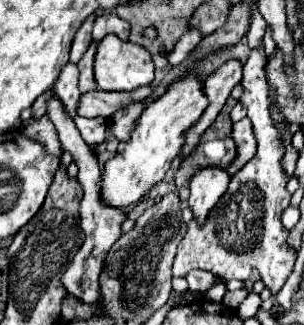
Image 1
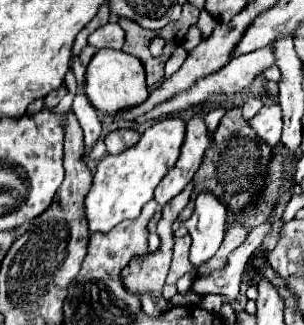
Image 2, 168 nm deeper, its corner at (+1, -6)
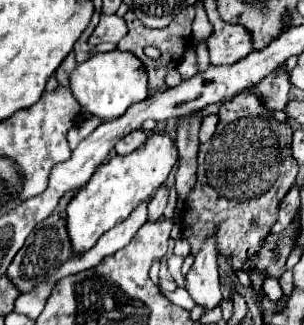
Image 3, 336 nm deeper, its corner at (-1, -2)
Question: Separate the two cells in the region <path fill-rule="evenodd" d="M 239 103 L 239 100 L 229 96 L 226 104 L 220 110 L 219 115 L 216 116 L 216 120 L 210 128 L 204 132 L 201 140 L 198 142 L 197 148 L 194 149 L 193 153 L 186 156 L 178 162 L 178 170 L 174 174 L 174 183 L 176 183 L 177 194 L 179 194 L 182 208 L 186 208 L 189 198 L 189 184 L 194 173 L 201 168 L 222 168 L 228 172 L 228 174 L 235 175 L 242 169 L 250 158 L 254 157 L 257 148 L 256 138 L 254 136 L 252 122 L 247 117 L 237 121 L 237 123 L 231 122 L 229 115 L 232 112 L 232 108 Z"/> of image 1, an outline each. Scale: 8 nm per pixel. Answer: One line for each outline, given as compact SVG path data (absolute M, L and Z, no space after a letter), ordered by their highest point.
M229 96L226 104L210 128L204 132L193 153L178 162L178 170L174 174L177 194L182 208L186 208L189 198L189 184L194 173L201 168L227 169L236 158L236 145L232 138L233 124L229 118L232 108L239 100Z
M247 117L233 123L232 138L236 145L236 158L232 160L229 167L225 169L228 174L235 175L242 169L250 158L254 157L257 148L256 138L254 136L252 122Z

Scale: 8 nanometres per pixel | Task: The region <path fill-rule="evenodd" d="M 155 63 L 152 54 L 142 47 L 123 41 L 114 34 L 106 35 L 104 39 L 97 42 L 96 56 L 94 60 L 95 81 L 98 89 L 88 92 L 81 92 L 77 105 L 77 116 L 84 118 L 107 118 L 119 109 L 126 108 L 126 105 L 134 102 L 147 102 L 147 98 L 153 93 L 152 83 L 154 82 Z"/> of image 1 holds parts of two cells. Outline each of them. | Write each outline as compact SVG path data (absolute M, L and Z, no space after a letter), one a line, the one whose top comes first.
M114 34L106 35L104 39L97 42L94 75L100 90L129 92L137 88L152 86L155 69L152 54L147 49L144 49L142 45L134 44L130 40L123 41Z
M151 86L137 88L129 92L106 92L100 88L81 92L77 105L77 116L84 118L107 118L119 109L134 102L147 102L147 98L153 93Z

